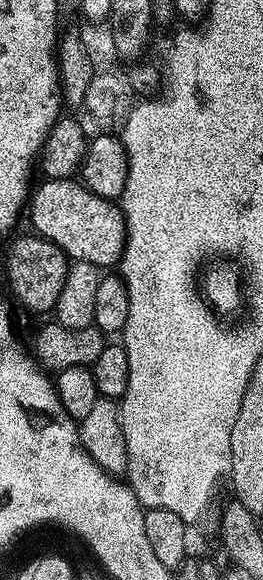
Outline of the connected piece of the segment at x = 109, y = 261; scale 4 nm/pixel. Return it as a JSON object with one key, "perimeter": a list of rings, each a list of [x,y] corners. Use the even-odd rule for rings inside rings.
{"perimeter":[[[50,178],[41,183],[30,194],[31,229],[62,248],[72,262],[89,262],[98,268],[115,267],[124,255],[124,237],[128,235],[119,205],[90,192],[72,178]]]}

